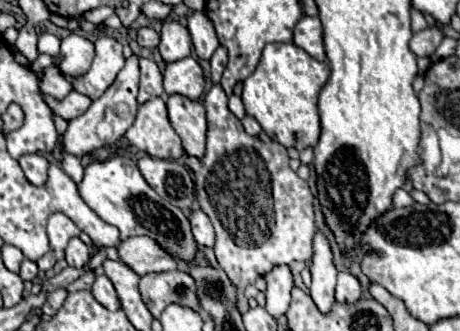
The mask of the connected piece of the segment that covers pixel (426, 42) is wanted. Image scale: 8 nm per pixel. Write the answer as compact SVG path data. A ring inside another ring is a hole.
M428 26L420 32L416 32L412 38L410 38L410 50L422 58L422 56L432 56L434 50L440 46L444 34L438 30L438 26Z

